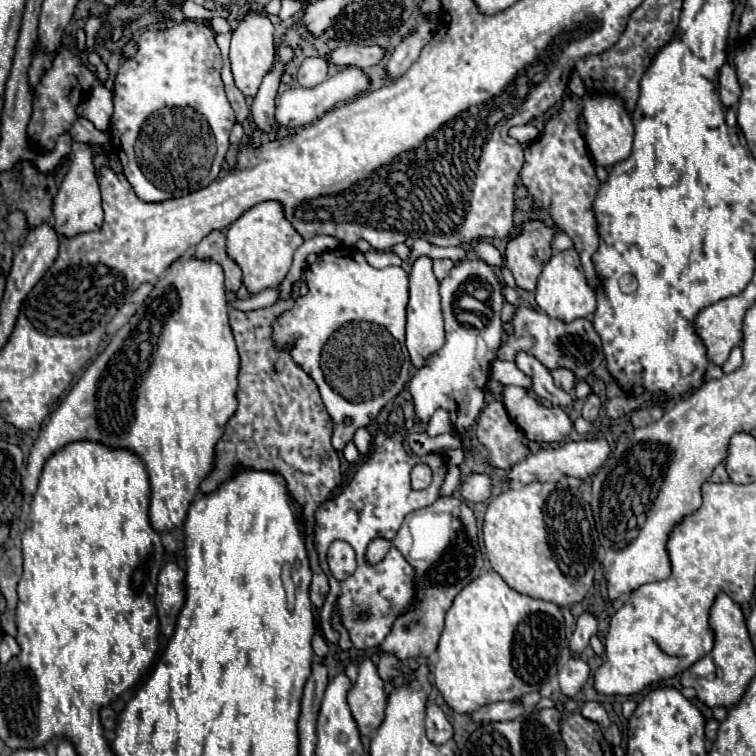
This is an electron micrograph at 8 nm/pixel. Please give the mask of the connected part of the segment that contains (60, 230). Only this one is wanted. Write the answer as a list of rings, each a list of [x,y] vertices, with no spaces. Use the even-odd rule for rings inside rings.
[[[73,143],[71,155],[71,167],[59,185],[57,197],[53,199],[53,229],[59,237],[73,237],[89,231],[99,231],[103,223],[101,195],[93,167],[93,149],[87,143]]]

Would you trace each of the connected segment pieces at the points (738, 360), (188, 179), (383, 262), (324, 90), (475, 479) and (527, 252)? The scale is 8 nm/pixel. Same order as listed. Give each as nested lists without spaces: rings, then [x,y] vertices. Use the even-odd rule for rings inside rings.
[[[734,347],[730,352],[727,361],[722,366],[722,369],[724,373],[730,373],[735,369],[739,368],[742,362],[743,362],[742,350],[740,349],[740,347]]]
[[[183,21],[163,31],[145,31],[139,37],[137,55],[119,67],[113,83],[115,113],[109,135],[123,165],[123,175],[141,201],[161,203],[189,195],[217,179],[229,151],[229,133],[235,125],[235,113],[225,97],[219,75],[221,67],[223,59],[211,27],[195,21]]]
[[[371,249],[371,251],[365,253],[365,259],[367,259],[367,263],[373,265],[373,267],[401,265],[401,259],[399,259],[397,255],[393,255],[393,253],[387,253],[387,251],[375,251],[375,249]]]
[[[345,67],[345,69],[339,69],[333,77],[325,79],[323,83],[319,83],[317,87],[313,89],[303,89],[303,87],[297,87],[297,89],[287,89],[279,101],[277,101],[277,115],[275,115],[275,121],[279,123],[279,127],[303,127],[315,119],[319,119],[323,113],[327,113],[329,109],[333,109],[339,101],[349,101],[353,97],[357,97],[359,93],[365,93],[369,89],[369,79],[363,75],[361,69],[355,69],[355,67]]]
[[[469,475],[461,487],[459,487],[461,499],[477,503],[477,501],[487,501],[491,497],[491,479],[487,475]]]
[[[527,219],[521,227],[519,233],[515,233],[507,247],[505,247],[505,263],[509,267],[509,271],[513,273],[517,285],[521,289],[527,289],[527,291],[533,291],[535,285],[537,285],[537,277],[541,273],[541,269],[545,267],[545,263],[549,261],[549,257],[553,255],[553,237],[555,237],[555,231],[551,227],[547,227],[543,221],[535,221],[535,219]]]

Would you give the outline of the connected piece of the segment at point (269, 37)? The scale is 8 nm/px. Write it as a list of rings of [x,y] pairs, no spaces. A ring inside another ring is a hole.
[[[247,13],[243,17],[243,21],[239,23],[237,31],[233,33],[231,53],[229,53],[229,57],[231,57],[231,71],[233,71],[237,89],[245,97],[255,97],[257,89],[261,85],[261,79],[269,73],[269,69],[273,65],[273,57],[275,57],[273,43],[275,43],[275,39],[273,39],[273,25],[261,13]]]

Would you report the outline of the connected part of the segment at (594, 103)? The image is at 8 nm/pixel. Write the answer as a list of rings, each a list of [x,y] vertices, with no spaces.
[[[601,95],[601,97],[583,97],[583,117],[587,123],[585,141],[595,165],[611,167],[631,155],[633,143],[633,123],[629,113],[625,111],[623,103],[615,95]]]

